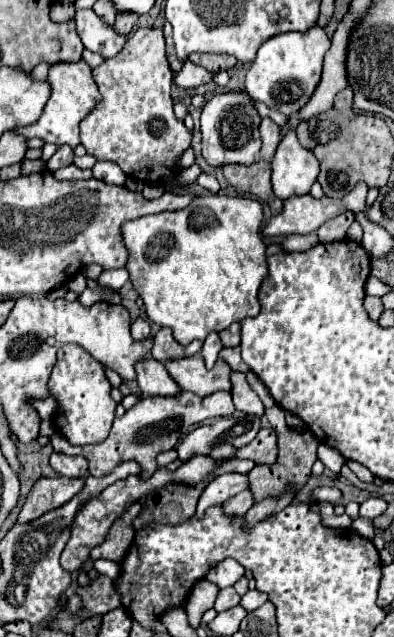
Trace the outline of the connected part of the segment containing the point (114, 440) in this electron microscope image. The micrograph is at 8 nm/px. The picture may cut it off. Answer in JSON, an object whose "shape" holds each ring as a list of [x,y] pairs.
{"shape":[[[184,391],[180,397],[144,397],[138,401],[132,409],[128,409],[122,417],[116,417],[110,429],[110,435],[106,441],[98,445],[84,445],[84,447],[74,447],[70,441],[56,431],[50,439],[54,445],[56,453],[64,455],[82,455],[88,461],[88,471],[94,477],[106,477],[116,469],[116,465],[124,461],[136,461],[142,471],[140,479],[152,477],[152,473],[158,469],[156,457],[164,451],[170,451],[176,447],[176,443],[188,433],[192,425],[202,423],[204,419],[216,419],[216,417],[230,417],[236,411],[232,395],[228,391],[216,391],[208,397],[198,397],[194,393]]]}

